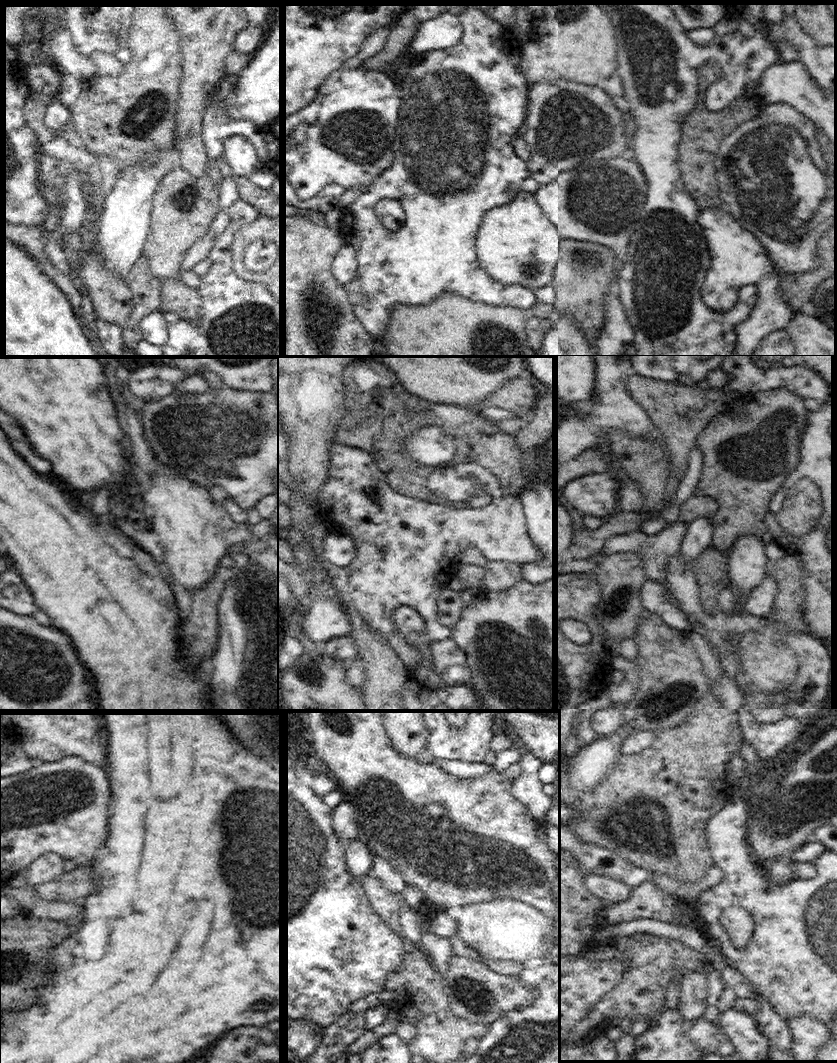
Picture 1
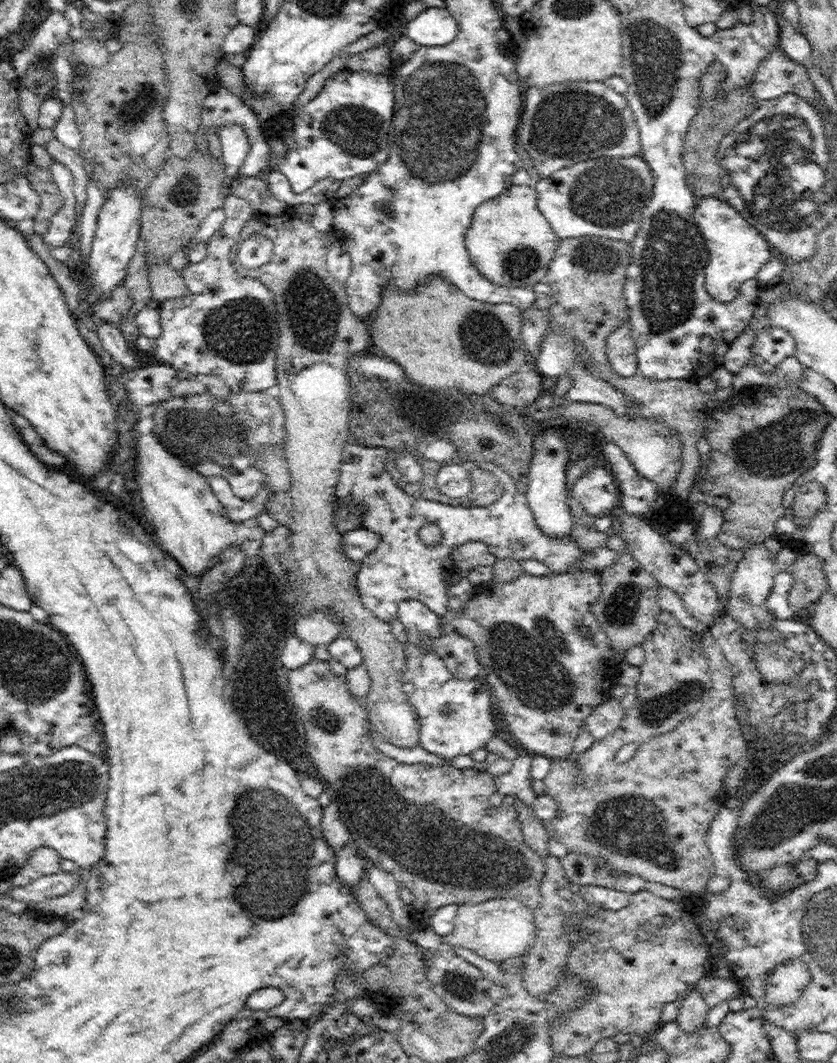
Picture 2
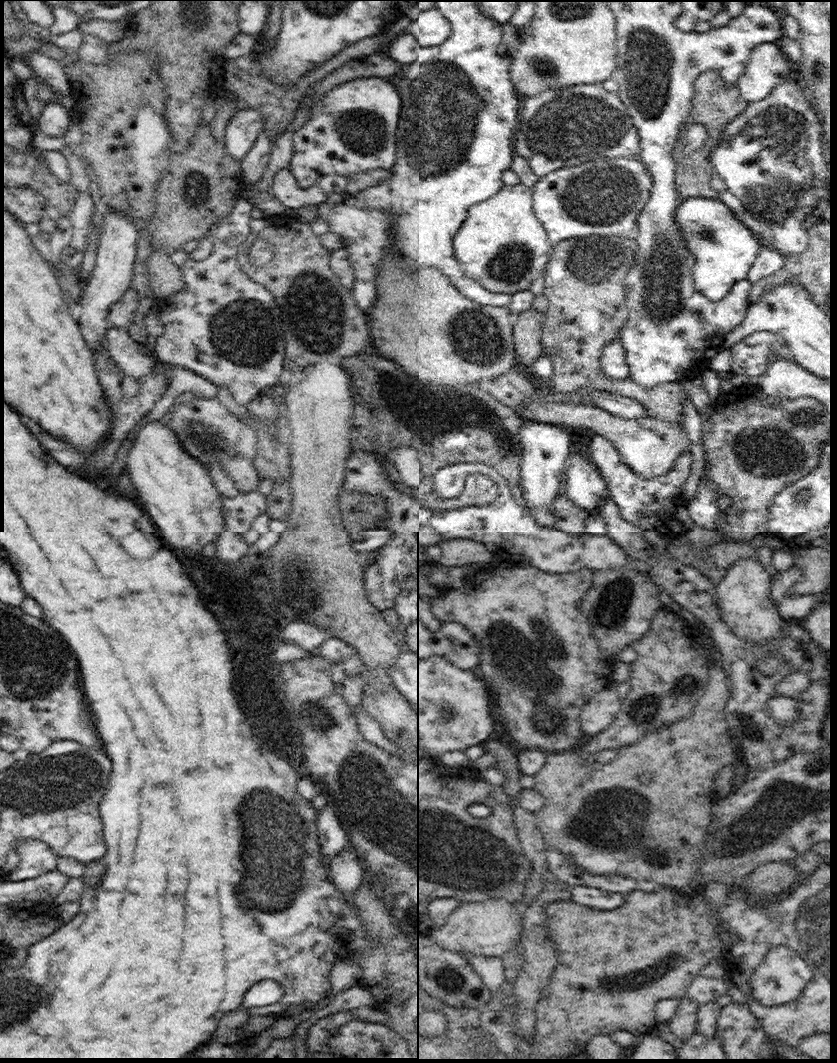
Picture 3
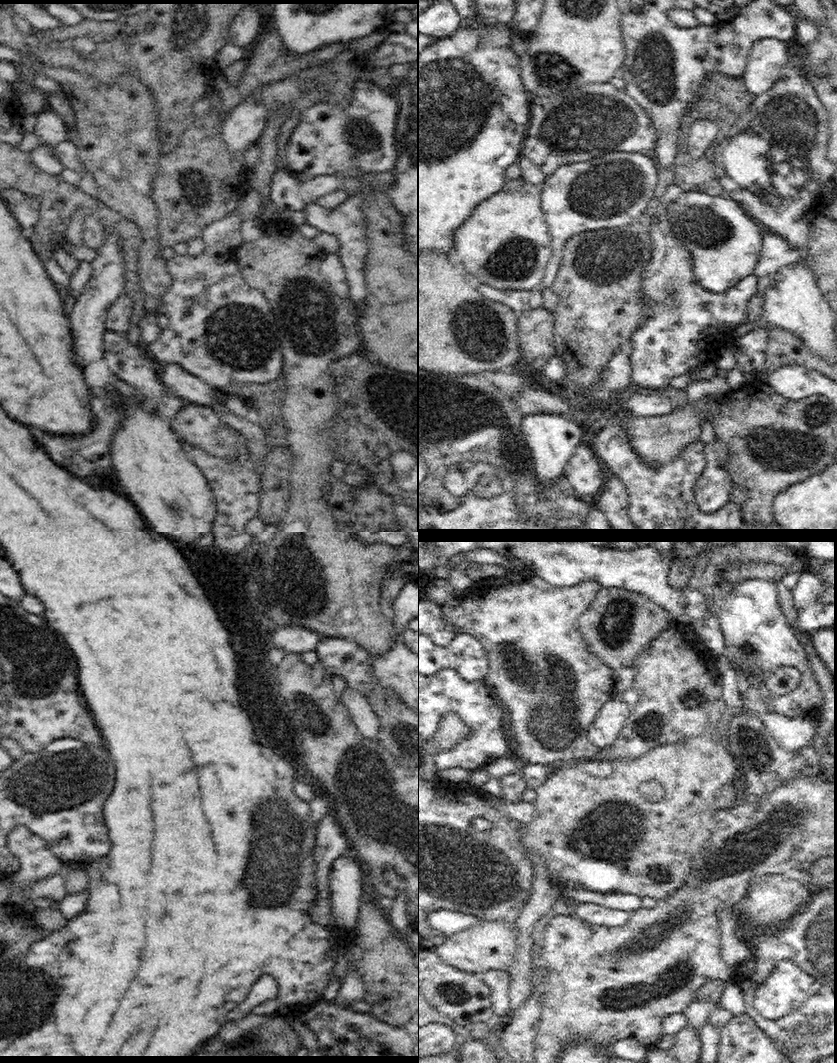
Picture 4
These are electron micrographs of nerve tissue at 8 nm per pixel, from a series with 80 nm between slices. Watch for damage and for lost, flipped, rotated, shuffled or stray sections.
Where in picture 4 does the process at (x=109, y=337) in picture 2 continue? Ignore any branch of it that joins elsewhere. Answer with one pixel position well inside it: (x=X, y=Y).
(x=136, y=369)

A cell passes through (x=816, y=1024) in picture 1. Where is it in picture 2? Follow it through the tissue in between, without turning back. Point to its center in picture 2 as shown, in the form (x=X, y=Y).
(x=814, y=1047)

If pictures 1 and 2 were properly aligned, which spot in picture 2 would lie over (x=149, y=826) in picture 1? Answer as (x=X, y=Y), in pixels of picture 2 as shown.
(x=148, y=820)

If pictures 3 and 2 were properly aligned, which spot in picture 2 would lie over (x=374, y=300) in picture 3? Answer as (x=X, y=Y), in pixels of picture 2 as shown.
(x=370, y=299)

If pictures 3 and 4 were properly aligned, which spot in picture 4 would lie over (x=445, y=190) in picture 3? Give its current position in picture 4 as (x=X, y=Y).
(x=452, y=186)

